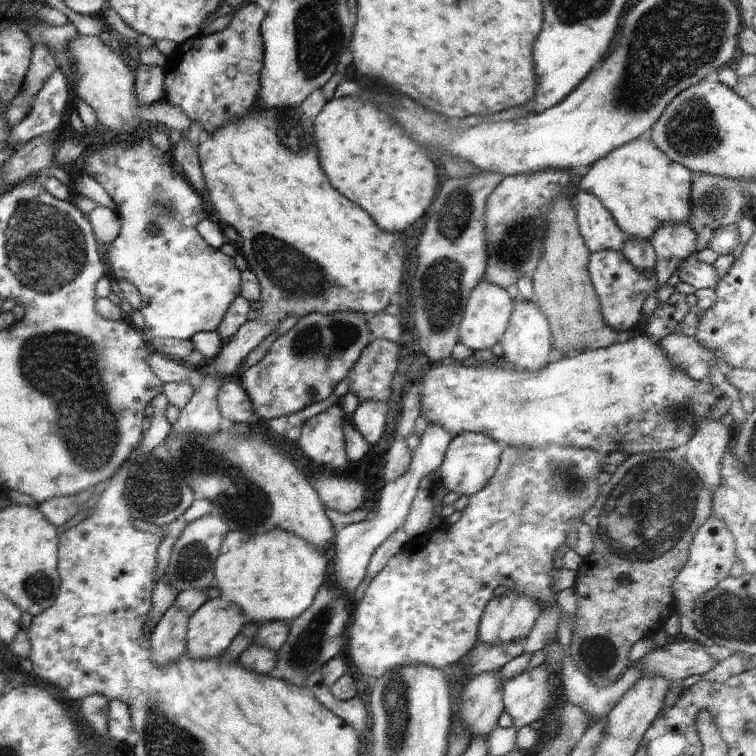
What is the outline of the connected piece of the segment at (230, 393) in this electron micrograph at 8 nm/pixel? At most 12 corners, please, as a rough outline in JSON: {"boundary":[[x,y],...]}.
{"boundary":[[224,382],[218,390],[223,422],[256,420],[243,386]]}

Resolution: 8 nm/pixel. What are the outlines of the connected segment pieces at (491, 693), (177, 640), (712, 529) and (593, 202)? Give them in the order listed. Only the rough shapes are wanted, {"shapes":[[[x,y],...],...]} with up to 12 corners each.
{"shapes":[[[496,672],[471,677],[460,719],[474,738],[487,736],[505,711]],[[172,606],[149,635],[152,660],[174,664],[187,652],[190,614]],[[714,516],[693,536],[674,580],[677,613],[729,576],[736,548]],[[574,196],[591,253],[622,250],[628,235],[596,196]]]}

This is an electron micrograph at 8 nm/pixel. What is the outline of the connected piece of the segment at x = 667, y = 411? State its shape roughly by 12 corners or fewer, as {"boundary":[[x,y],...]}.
{"boundary":[[649,335],[447,361],[422,414],[514,448],[683,450],[732,400]]}

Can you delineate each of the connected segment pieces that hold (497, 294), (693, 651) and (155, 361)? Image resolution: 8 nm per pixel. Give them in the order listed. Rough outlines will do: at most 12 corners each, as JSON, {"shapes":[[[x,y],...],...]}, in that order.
{"shapes":[[[486,280],[472,288],[458,342],[491,349],[506,332],[515,300]],[[684,637],[641,660],[644,674],[682,681],[718,662]],[[150,350],[146,364],[163,384],[200,386],[201,373]]]}

